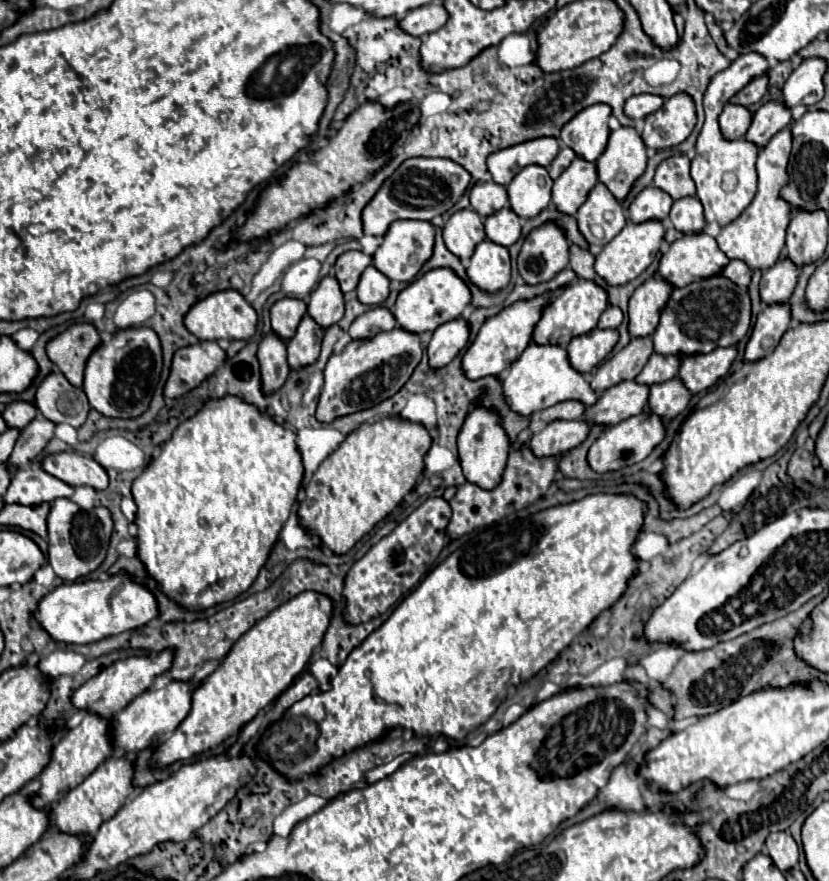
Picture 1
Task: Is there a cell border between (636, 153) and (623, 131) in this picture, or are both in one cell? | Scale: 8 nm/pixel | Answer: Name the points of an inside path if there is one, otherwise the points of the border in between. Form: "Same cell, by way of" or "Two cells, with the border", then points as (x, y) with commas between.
Same cell, by way of (631, 142)

